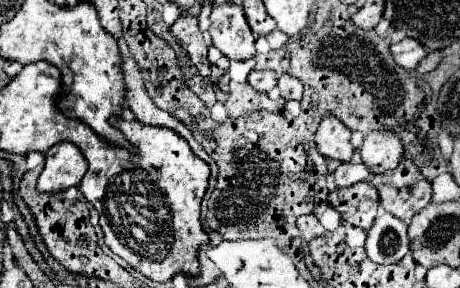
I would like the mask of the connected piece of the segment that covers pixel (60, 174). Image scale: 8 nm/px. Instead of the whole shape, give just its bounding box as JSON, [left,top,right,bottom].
[38,144,88,192]

